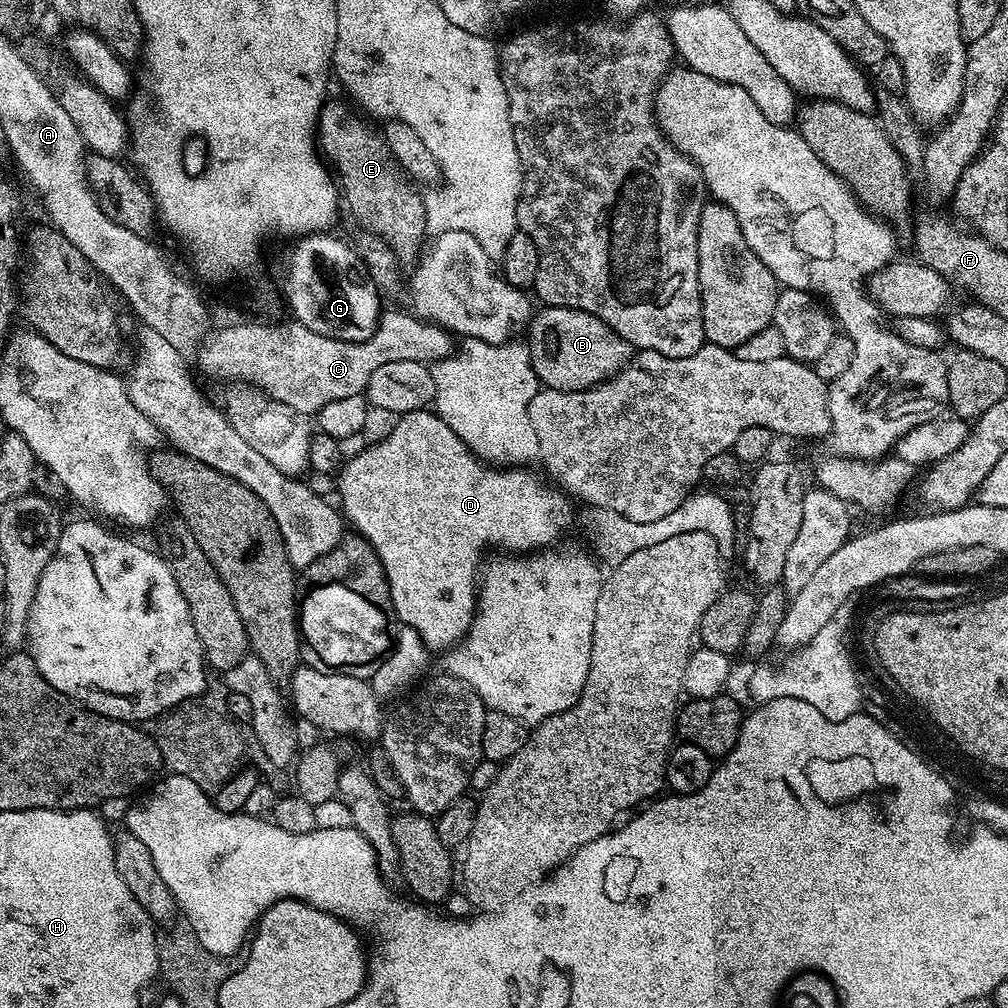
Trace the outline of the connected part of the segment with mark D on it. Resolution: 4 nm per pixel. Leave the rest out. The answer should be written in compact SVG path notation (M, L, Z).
M435 411L409 412L401 415L397 420L400 421L393 426L392 433L385 440L370 445L365 452L358 453L344 469L342 469L343 467L339 469L339 472L341 471L340 481L336 484L337 490L340 491L338 508L343 519L347 523L349 520L356 527L353 529L367 540L368 545L376 551L376 557L382 562L384 573L388 579L395 619L401 625L414 629L429 650L436 650L436 648L447 650L456 647L467 636L468 628L472 625L472 617L475 616L478 607L478 573L481 571L482 561L485 559L484 551L487 548L509 548L512 551L509 553L512 554L532 554L537 550L544 550L555 545L559 541L556 539L572 524L573 501L570 499L569 493L561 490L555 483L549 482L539 471L537 471L538 473L528 472L532 470L524 466L493 466L491 463L481 460L475 452L471 452L466 447L462 438L458 438L458 434L454 434L454 430L450 430L450 426L446 426L446 422L441 420Z

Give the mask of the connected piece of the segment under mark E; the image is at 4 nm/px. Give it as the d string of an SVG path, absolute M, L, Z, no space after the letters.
M325 103L320 110L318 121L318 144L325 157L332 156L331 163L336 163L335 171L340 171L339 179L344 179L342 200L348 203L353 216L368 230L384 237L389 249L398 252L400 248L408 248L419 244L424 236L424 227L429 227L428 206L425 197L420 197L421 189L405 175L396 163L394 154L384 137L383 131L371 119L365 118L359 111L351 112L344 104Z

